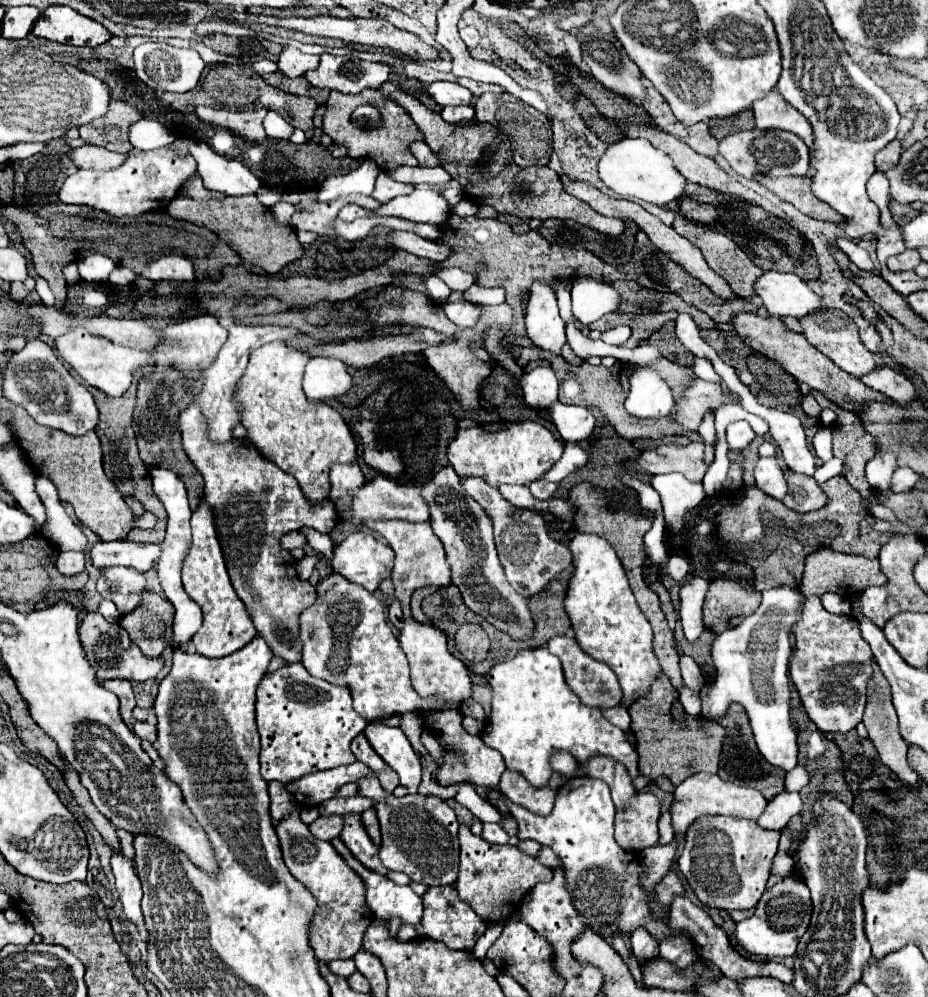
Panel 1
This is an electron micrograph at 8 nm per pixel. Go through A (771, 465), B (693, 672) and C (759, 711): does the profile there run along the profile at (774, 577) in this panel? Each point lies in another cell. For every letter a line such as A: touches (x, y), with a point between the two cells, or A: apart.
A: touches (767, 494)
B: apart
C: touches (780, 585)

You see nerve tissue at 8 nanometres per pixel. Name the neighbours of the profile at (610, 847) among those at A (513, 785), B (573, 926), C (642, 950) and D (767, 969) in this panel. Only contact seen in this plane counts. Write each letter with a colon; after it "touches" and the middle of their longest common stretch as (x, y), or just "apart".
A: touches (531, 810)
B: touches (572, 900)
C: touches (647, 930)
D: touches (669, 927)

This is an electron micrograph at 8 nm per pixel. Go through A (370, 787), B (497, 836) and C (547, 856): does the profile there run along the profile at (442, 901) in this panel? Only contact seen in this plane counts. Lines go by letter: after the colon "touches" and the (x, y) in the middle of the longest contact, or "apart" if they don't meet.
A: touches (440, 884)
B: apart
C: apart

